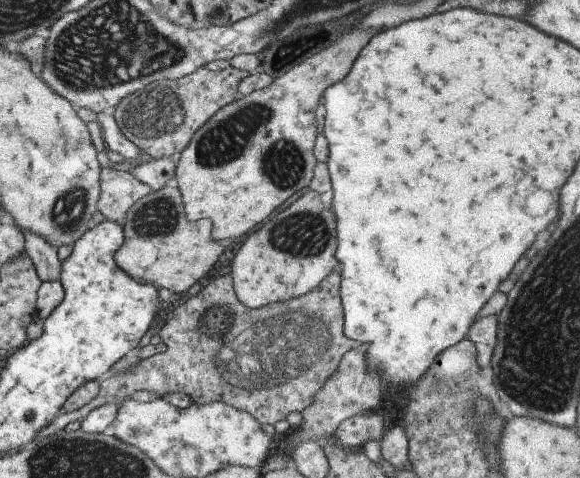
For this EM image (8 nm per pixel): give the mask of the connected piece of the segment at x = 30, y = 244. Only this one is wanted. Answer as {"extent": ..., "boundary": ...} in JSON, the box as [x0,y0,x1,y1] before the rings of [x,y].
{"extent":[21,232,60,282],"boundary":[[[21,232],[24,235],[24,253],[32,263],[33,269],[40,282],[58,281],[60,276],[60,262],[57,260],[57,252],[53,246],[34,236],[29,232]]]}

